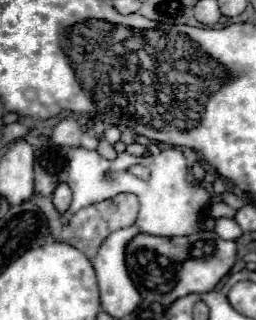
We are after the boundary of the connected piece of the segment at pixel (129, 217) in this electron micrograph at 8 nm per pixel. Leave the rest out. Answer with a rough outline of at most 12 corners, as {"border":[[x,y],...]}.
{"border":[[133,194],[81,208],[67,224],[51,196],[31,196],[49,220],[51,236],[97,256],[101,242],[131,226],[139,212]]}

